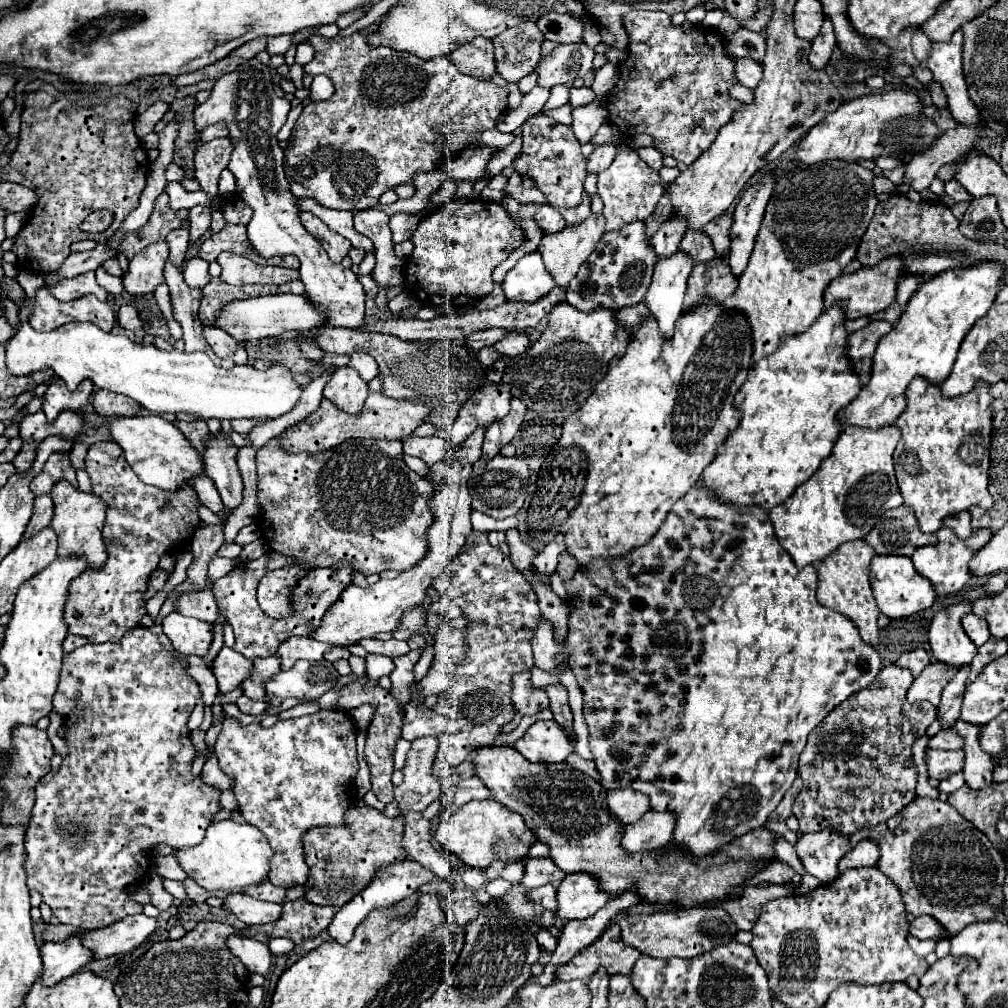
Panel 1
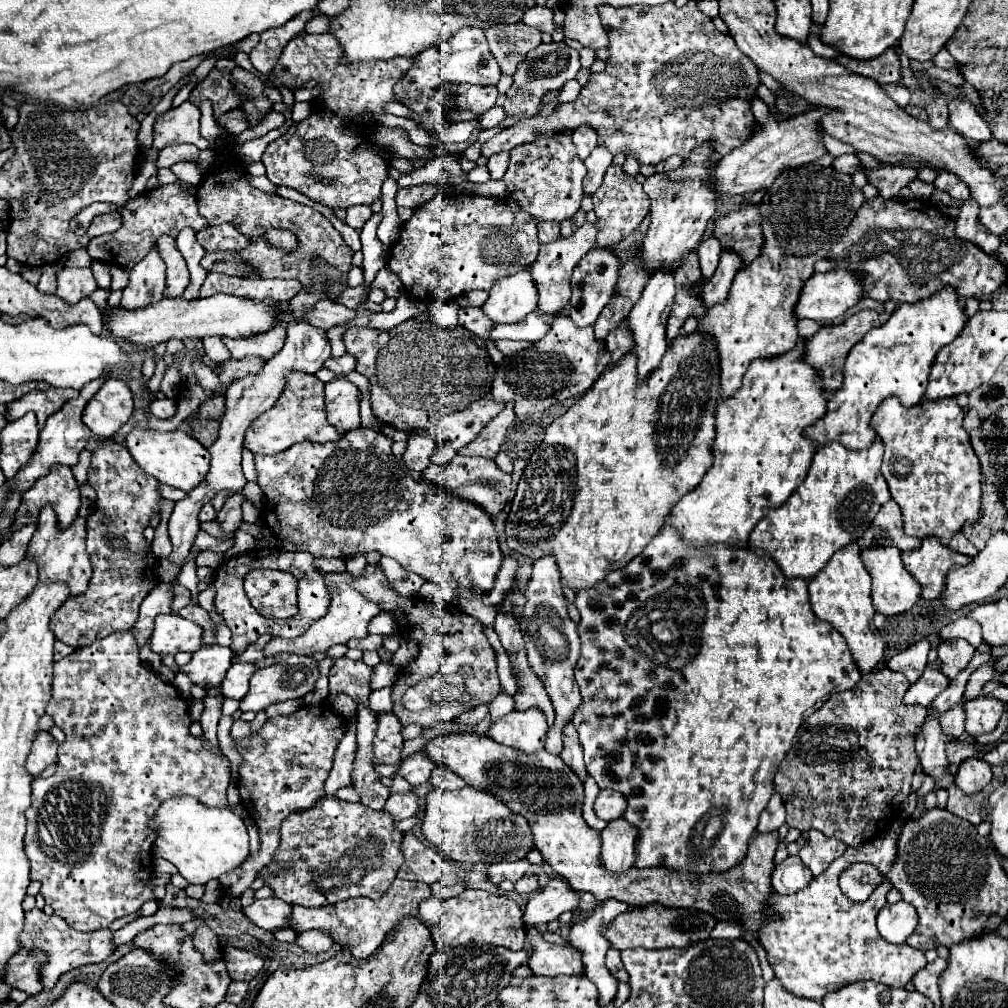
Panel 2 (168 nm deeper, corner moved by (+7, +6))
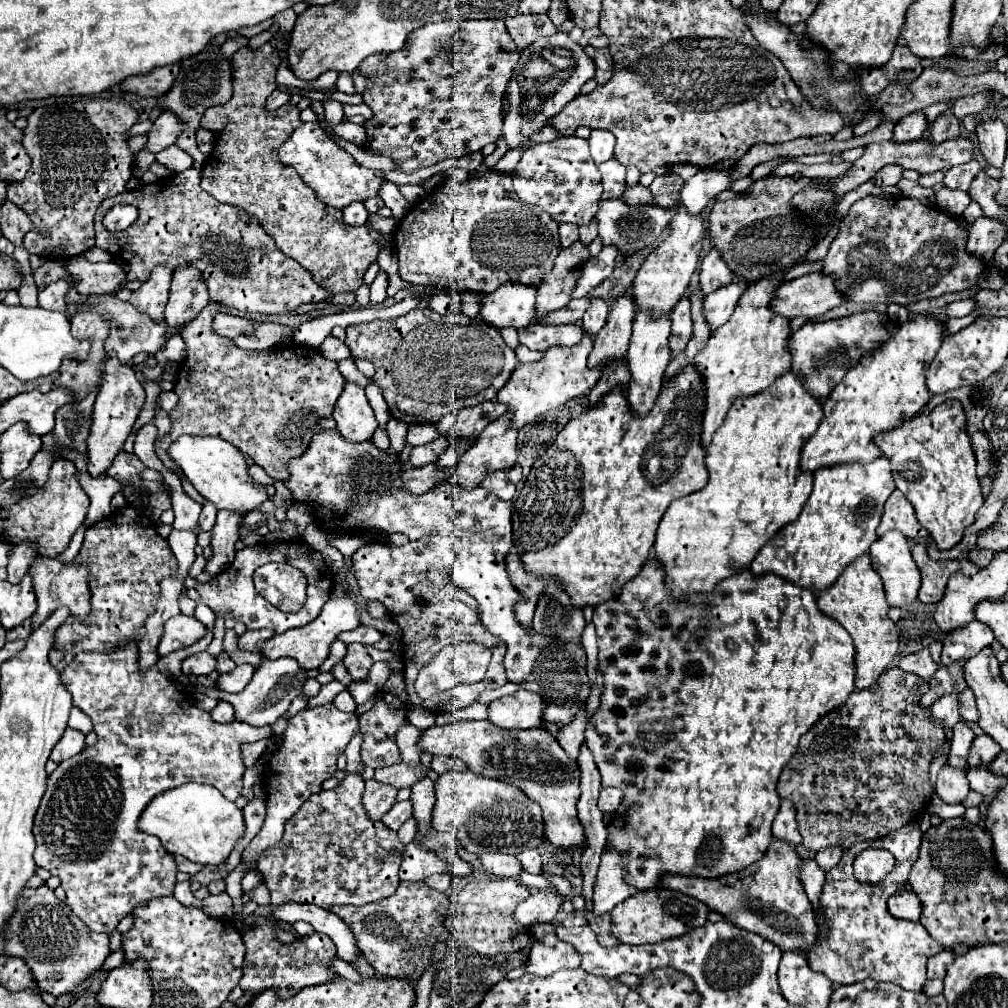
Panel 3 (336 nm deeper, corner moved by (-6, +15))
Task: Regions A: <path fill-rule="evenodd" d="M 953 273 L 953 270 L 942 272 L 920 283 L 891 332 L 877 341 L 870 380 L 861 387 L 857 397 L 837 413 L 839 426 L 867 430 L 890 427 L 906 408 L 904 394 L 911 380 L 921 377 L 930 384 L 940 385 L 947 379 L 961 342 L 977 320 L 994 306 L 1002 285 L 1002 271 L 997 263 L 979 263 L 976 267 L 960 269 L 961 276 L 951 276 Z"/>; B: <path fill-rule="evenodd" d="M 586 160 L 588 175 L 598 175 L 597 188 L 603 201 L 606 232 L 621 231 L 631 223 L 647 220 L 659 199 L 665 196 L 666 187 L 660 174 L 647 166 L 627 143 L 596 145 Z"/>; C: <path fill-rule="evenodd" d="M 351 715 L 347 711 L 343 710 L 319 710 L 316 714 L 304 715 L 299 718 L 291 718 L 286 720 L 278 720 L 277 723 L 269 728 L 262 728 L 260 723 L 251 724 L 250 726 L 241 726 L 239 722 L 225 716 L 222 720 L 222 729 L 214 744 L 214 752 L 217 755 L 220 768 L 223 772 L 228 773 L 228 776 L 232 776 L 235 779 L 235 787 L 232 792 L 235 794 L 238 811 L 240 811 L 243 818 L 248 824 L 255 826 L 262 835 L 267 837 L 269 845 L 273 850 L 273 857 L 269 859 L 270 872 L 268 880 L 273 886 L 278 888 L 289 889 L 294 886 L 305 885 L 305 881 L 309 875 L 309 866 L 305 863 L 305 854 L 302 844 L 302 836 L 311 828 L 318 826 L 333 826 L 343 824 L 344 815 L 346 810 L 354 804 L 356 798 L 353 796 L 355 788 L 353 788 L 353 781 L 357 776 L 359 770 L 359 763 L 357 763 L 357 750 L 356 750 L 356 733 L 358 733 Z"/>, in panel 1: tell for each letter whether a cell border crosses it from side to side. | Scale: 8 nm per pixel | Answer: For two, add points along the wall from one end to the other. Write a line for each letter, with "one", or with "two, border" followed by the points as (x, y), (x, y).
A: one
B: two, border (617, 146), (612, 162), (599, 175)
C: one

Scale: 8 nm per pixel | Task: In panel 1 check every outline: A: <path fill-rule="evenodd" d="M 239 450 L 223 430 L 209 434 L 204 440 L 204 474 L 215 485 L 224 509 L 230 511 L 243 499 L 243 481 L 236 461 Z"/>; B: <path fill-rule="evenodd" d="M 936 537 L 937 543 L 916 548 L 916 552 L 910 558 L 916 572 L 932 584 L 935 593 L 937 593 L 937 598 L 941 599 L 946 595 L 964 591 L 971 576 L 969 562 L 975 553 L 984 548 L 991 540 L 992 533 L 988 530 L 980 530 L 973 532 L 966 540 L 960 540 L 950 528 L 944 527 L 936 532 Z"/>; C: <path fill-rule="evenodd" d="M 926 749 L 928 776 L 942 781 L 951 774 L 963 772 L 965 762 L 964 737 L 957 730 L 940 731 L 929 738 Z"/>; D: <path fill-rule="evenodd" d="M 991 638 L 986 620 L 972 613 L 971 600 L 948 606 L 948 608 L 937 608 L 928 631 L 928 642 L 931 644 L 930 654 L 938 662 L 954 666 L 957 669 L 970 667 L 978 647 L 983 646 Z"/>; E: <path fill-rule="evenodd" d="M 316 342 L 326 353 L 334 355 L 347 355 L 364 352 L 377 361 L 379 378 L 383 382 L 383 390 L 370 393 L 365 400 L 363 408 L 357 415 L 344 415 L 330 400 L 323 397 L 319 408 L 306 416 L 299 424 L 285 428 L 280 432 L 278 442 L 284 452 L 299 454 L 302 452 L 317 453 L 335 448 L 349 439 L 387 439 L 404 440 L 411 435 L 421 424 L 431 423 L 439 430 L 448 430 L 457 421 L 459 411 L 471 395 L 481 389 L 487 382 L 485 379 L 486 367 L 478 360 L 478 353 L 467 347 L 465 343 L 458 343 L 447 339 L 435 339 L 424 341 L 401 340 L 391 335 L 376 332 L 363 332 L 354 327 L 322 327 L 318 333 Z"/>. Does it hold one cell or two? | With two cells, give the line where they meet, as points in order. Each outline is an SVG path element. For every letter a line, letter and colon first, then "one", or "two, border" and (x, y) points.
A: one
B: one
C: two, border (928, 749), (945, 749), (962, 749)
D: two, border (971, 613), (966, 613), (960, 619), (960, 626), (977, 647)
E: two, border (382, 390), (388, 396), (426, 403), (430, 410), (424, 421)

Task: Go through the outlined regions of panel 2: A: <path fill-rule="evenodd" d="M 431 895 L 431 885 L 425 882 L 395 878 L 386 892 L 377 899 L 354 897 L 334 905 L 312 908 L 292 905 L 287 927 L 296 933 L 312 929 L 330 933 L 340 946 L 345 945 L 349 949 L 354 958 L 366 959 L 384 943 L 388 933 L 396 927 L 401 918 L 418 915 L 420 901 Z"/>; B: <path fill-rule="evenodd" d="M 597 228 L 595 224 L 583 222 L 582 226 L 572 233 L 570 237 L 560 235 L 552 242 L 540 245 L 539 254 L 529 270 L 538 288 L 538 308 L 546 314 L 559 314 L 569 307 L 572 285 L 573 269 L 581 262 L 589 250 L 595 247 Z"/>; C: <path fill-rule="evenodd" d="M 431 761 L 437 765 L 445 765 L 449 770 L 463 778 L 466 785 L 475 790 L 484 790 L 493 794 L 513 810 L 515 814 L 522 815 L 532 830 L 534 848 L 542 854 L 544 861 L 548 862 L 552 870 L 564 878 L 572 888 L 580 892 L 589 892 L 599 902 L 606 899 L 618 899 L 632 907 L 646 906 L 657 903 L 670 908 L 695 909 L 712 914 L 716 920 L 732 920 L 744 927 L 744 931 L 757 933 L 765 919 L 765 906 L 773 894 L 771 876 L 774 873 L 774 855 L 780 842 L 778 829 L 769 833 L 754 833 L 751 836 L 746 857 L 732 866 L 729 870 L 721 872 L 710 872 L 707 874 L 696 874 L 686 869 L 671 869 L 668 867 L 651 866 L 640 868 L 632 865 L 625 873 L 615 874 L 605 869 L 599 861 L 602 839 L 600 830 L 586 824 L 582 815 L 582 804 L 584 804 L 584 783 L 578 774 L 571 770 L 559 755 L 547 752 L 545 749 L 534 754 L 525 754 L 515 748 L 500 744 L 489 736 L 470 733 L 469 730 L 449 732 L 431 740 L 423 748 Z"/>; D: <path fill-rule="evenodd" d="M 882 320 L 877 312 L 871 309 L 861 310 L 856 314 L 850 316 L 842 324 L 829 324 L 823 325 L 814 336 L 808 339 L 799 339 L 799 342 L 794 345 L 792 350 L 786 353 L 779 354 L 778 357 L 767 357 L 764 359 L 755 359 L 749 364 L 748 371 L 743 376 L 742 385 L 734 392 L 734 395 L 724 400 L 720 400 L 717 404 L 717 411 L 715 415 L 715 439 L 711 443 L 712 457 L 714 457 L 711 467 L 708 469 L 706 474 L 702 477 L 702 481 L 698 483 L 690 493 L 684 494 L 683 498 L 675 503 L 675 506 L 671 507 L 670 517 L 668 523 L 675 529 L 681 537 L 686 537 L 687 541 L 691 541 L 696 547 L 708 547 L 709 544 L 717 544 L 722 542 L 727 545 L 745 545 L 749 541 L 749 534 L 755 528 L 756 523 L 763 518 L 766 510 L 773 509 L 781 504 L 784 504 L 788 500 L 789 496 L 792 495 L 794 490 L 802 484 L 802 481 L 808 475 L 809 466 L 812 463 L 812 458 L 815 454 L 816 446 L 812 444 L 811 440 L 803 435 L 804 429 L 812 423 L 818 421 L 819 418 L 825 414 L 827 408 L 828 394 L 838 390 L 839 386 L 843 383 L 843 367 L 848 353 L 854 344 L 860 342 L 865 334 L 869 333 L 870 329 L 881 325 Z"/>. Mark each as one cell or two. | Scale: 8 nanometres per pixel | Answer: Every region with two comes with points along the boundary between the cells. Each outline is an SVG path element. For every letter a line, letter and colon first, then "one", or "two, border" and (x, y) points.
A: one
B: one
C: one
D: two, border (805, 340), (804, 359), (821, 377), (824, 391), (827, 394)

